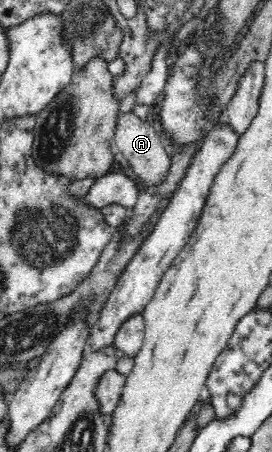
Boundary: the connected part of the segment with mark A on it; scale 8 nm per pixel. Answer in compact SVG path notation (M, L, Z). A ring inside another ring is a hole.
M132 111L118 115L116 131L114 132L115 146L121 156L129 162L135 183L140 186L158 186L168 176L172 161L167 143L162 136L160 127L142 121Z

